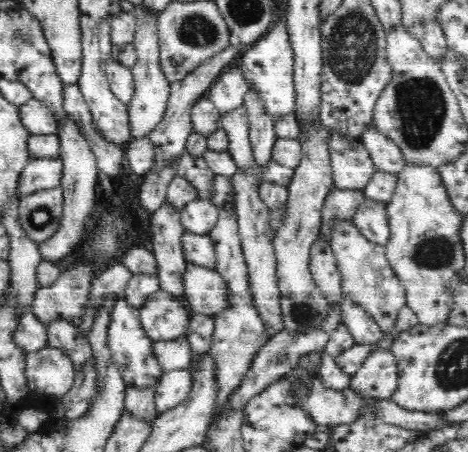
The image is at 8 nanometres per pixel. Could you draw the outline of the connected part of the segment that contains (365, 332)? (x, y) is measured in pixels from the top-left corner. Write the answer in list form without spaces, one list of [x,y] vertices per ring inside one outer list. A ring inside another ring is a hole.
[[[343,303],[342,323],[345,324],[355,343],[357,344],[376,344],[383,336],[379,324],[371,319],[367,311],[355,304]]]

